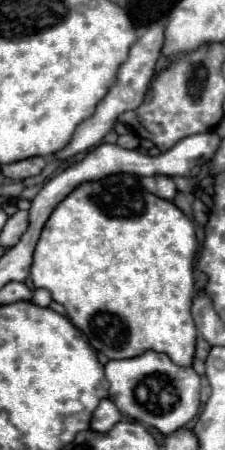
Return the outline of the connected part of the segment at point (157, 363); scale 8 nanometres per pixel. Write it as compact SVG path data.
M144 352L128 360L108 360L104 374L110 382L108 398L116 404L120 414L152 426L162 434L186 426L200 410L200 376L194 368L174 364L166 354Z

